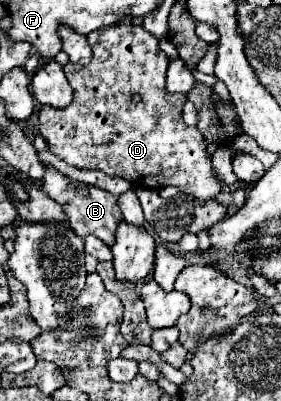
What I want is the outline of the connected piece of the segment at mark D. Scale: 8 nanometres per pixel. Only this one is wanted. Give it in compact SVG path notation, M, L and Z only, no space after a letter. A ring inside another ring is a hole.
M122 20L122 24L90 32L88 44L94 52L88 66L72 62L64 66L64 74L74 90L72 104L62 110L52 106L40 108L40 134L46 138L50 152L74 168L100 170L110 176L120 176L134 188L160 190L162 186L176 186L180 192L192 194L202 202L216 200L222 192L222 182L212 168L212 156L206 150L204 136L196 126L186 126L182 120L186 96L168 94L164 88L168 58L160 50L158 40L154 40L154 36L150 36L144 28L132 26L132 20ZM130 94L140 94L142 100L134 104L130 102Z

